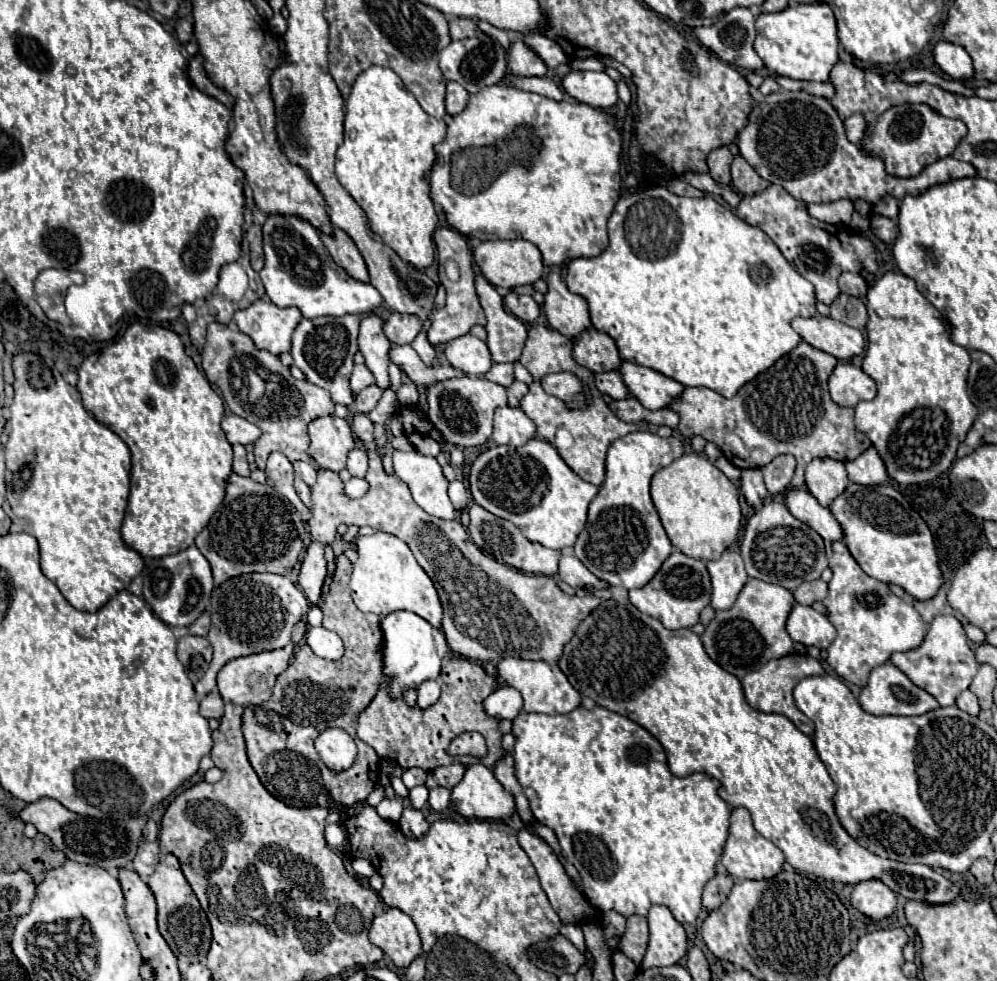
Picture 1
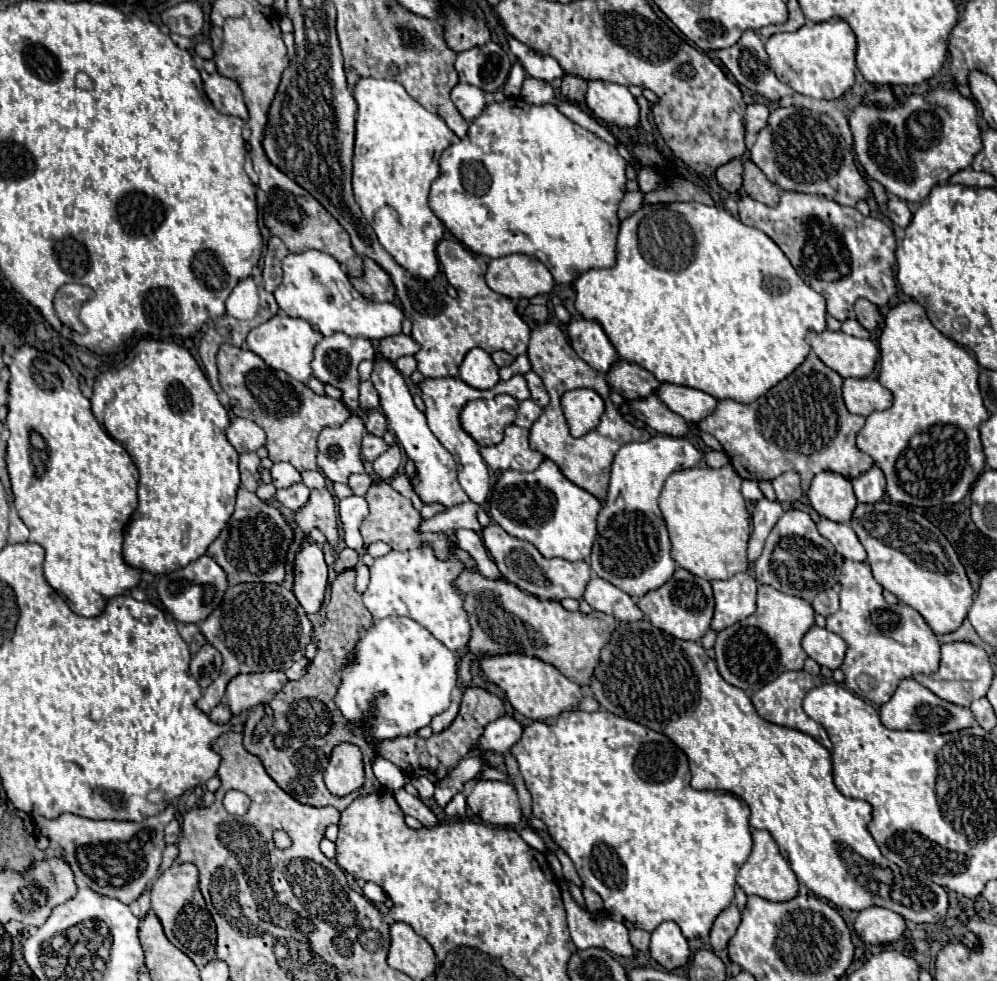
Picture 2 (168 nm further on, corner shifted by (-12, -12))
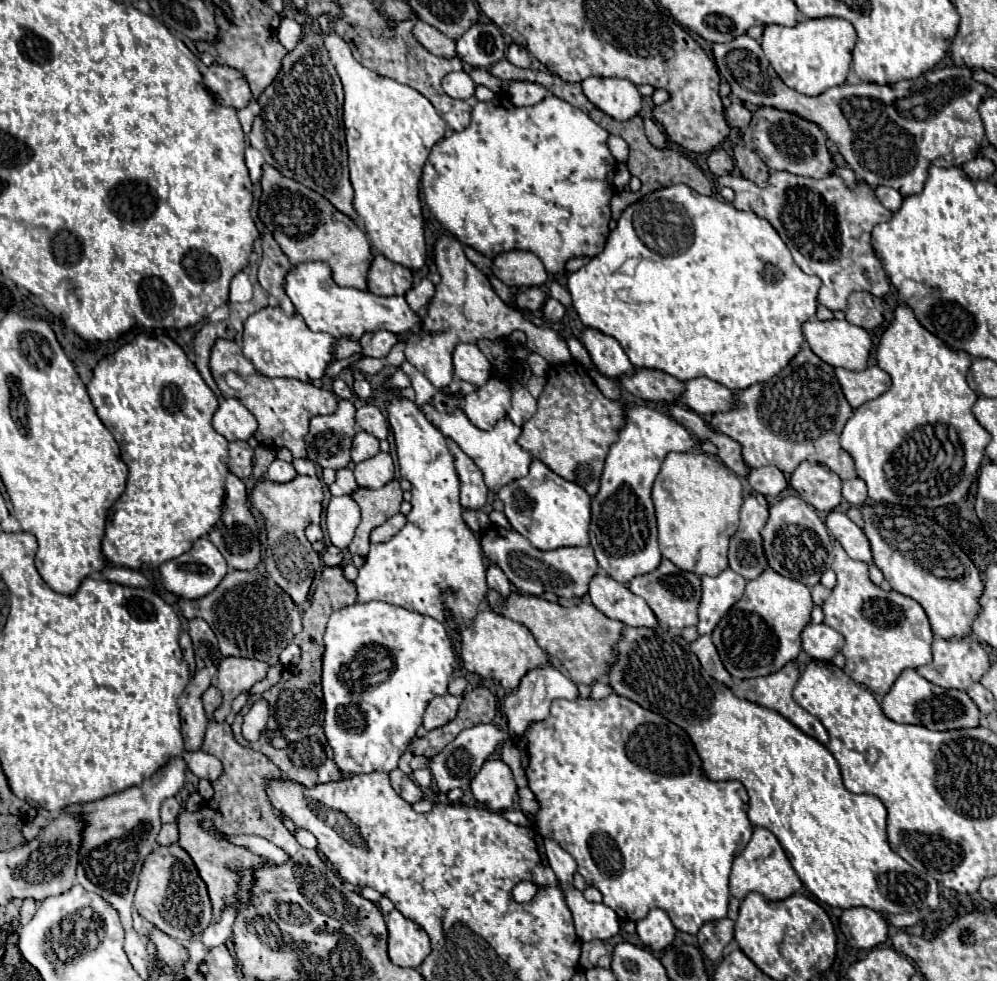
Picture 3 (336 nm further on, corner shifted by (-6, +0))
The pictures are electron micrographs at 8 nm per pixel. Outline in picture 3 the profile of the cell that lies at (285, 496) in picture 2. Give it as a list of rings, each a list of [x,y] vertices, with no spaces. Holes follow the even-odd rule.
[[[274,459],[272,465],[268,467],[268,479],[274,481],[274,483],[286,483],[286,481],[292,481],[298,473],[294,471],[292,463],[286,463],[286,461],[280,461],[280,459]]]

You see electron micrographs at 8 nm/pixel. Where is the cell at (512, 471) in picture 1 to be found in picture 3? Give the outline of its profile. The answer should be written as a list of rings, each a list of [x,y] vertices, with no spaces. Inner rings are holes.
[[[532,461],[530,473],[504,485],[498,491],[504,501],[504,513],[512,527],[524,535],[532,547],[540,551],[560,547],[582,547],[588,545],[590,529],[590,495],[576,483],[570,483],[550,471],[542,461]]]

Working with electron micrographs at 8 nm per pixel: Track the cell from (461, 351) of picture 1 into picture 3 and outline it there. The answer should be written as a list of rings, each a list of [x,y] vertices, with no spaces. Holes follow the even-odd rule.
[[[460,343],[454,353],[454,375],[462,381],[468,381],[476,387],[484,385],[490,375],[492,375],[492,367],[488,363],[488,359],[482,355],[482,351],[476,345],[468,345],[468,343]]]

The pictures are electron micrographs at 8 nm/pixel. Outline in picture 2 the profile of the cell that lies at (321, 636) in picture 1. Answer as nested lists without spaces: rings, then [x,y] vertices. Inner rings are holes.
[[[302,657],[300,661],[296,661],[296,663],[286,671],[286,675],[288,675],[292,681],[298,681],[298,679],[308,671],[308,665],[310,665],[310,661],[308,661],[306,657]]]

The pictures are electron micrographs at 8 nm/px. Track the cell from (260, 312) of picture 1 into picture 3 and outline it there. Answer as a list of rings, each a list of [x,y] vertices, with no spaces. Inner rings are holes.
[[[264,307],[250,315],[244,323],[244,355],[252,361],[256,371],[266,377],[286,377],[310,383],[322,379],[326,365],[334,359],[336,339],[326,333],[314,333],[308,329],[300,315],[286,317],[280,307]]]

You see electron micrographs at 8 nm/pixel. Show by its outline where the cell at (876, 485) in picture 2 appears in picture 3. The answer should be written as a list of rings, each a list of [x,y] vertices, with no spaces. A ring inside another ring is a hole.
[[[848,479],[842,483],[842,497],[850,503],[850,505],[864,505],[866,503],[866,483],[862,479]]]

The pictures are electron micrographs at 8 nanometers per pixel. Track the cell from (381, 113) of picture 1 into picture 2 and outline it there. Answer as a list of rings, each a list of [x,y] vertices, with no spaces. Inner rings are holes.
[[[360,79],[354,87],[354,99],[358,103],[356,117],[356,147],[354,147],[354,171],[352,189],[362,215],[368,219],[378,235],[382,247],[412,275],[432,279],[438,273],[436,245],[444,235],[442,221],[428,205],[428,193],[434,179],[440,175],[440,155],[452,143],[454,133],[432,111],[418,105],[406,89],[392,79]]]

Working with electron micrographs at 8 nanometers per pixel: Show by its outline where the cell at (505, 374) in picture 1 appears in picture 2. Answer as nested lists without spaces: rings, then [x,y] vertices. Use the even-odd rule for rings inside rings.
[[[514,375],[512,379],[508,381],[500,381],[496,387],[492,389],[474,389],[470,385],[466,385],[460,377],[440,377],[440,379],[430,379],[430,377],[424,377],[422,383],[418,383],[418,389],[420,389],[420,395],[422,395],[422,401],[426,403],[426,419],[428,419],[428,427],[432,429],[432,433],[436,435],[436,439],[452,453],[454,461],[456,461],[456,467],[458,467],[458,481],[462,485],[462,489],[466,491],[466,495],[470,497],[470,501],[482,505],[486,499],[488,499],[488,493],[490,493],[490,475],[488,475],[488,465],[484,463],[480,451],[478,451],[478,445],[474,443],[474,439],[470,435],[466,435],[462,431],[462,427],[458,425],[458,415],[460,415],[460,409],[472,401],[472,399],[490,399],[494,395],[500,395],[500,393],[506,393],[506,395],[512,395],[516,401],[524,401],[524,399],[530,399],[530,391],[526,387],[526,379],[522,375]]]

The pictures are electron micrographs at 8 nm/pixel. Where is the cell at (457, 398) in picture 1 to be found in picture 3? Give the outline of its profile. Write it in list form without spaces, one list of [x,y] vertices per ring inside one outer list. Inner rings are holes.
[[[490,377],[486,385],[466,395],[460,403],[468,419],[478,429],[492,429],[510,409],[510,385],[500,377]]]

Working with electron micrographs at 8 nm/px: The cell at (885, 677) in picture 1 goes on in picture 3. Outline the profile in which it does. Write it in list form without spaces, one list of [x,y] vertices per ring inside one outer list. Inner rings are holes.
[[[906,669],[892,689],[882,699],[882,711],[888,719],[896,723],[924,725],[932,731],[952,731],[952,729],[970,729],[980,725],[980,711],[974,707],[974,701],[966,691],[938,687],[916,673],[916,669]]]

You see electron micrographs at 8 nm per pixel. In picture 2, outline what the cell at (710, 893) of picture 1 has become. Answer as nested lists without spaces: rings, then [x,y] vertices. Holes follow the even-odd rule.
[[[730,903],[714,921],[712,925],[712,931],[710,931],[710,943],[712,947],[718,951],[718,949],[724,949],[730,941],[730,937],[734,935],[736,927],[740,925],[740,911],[734,903]]]

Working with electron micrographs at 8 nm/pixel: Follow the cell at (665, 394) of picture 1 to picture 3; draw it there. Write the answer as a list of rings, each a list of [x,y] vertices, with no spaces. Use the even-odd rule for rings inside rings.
[[[706,377],[686,381],[684,387],[686,389],[680,397],[680,403],[700,415],[730,411],[736,403],[734,391],[730,391],[728,387],[724,387],[712,379],[706,379]]]

